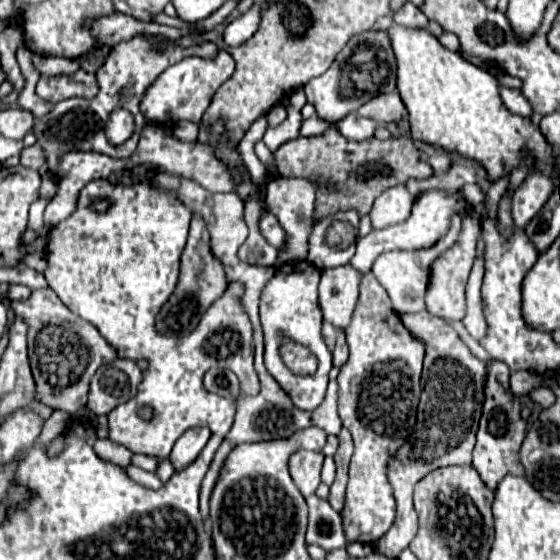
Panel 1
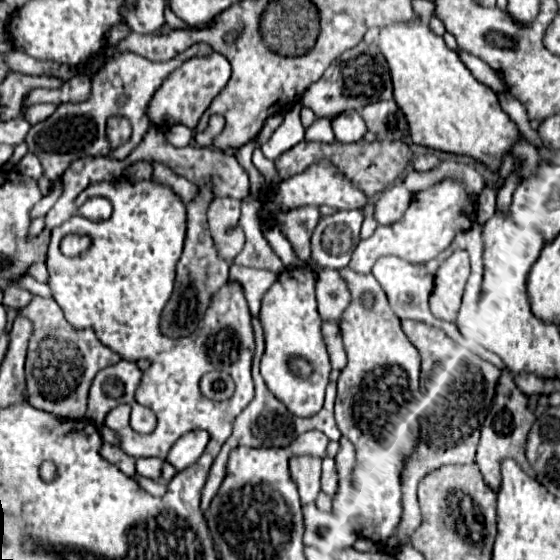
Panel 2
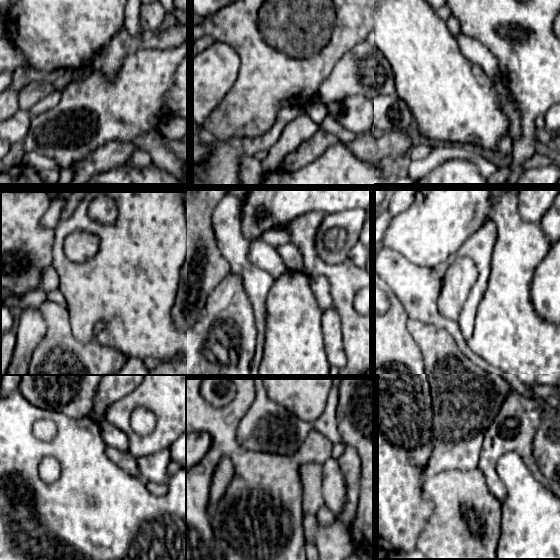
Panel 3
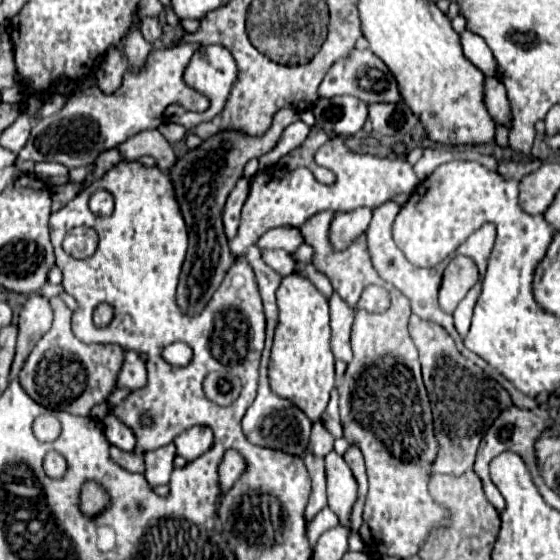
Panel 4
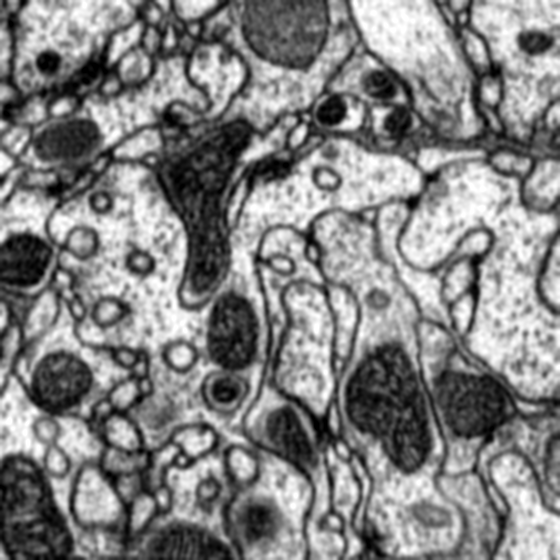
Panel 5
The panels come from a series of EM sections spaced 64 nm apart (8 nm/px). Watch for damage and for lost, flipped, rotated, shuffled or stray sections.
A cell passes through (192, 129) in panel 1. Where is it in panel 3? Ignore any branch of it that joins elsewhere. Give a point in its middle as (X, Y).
(176, 129)

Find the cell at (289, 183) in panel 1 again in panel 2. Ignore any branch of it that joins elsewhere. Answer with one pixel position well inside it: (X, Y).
(297, 225)

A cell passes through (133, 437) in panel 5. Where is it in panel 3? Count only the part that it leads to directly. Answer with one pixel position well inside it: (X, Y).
(113, 438)

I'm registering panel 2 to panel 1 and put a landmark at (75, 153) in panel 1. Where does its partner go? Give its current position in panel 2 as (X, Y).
(72, 157)

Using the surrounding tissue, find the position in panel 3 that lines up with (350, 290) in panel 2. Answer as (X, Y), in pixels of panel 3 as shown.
(348, 290)

